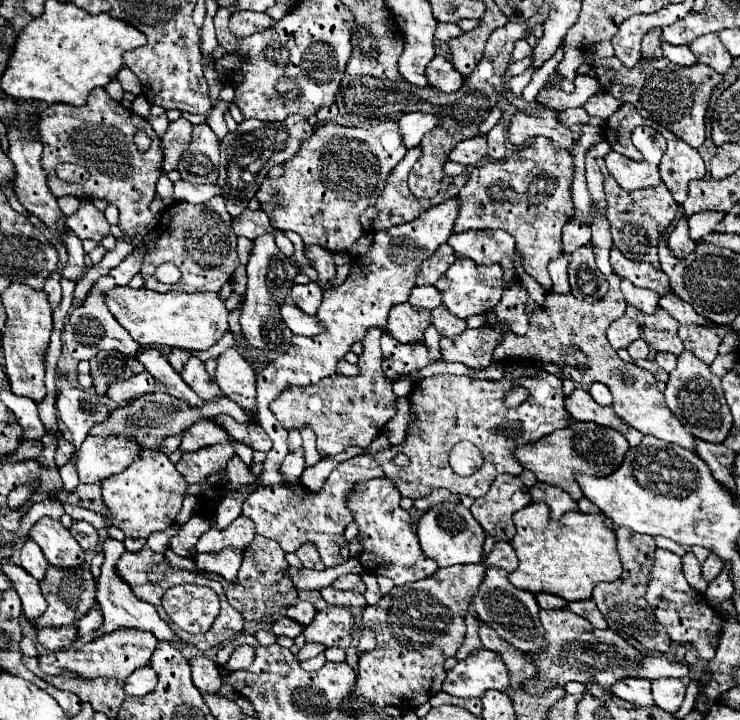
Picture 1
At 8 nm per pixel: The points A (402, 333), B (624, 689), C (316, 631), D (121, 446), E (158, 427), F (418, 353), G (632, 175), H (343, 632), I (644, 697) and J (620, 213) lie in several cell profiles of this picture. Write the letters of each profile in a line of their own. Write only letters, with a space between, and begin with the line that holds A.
A
B I
C H
D
E
F
G
J

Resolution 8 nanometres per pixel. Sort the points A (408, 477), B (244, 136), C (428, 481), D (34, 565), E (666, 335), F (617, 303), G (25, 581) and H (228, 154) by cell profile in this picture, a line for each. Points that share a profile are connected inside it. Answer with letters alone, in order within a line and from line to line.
A C
B H
D
E
F
G

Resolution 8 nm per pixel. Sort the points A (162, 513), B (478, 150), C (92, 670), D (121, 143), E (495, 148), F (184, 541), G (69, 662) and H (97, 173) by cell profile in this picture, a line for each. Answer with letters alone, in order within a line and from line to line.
A
B
C G
D H
E
F

